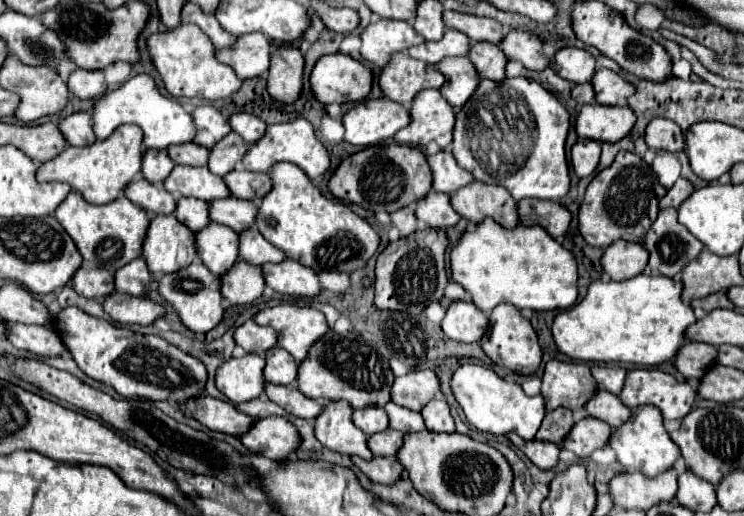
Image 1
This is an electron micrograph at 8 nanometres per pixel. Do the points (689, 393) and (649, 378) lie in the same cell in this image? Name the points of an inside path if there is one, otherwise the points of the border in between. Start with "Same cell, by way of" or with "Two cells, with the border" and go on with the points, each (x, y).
Same cell, by way of (648, 380)

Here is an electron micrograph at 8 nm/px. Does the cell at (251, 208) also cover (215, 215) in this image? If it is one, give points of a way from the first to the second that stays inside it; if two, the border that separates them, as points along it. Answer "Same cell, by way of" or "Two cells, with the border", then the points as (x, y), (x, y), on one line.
Same cell, by way of (237, 207)

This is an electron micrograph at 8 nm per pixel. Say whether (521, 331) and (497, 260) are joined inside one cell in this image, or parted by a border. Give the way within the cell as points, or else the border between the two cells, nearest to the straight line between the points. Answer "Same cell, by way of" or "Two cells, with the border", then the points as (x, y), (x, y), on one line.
Two cells, with the border (488, 314), (491, 314), (493, 312), (493, 309), (500, 304), (511, 304), (517, 307), (518, 310), (520, 310)

